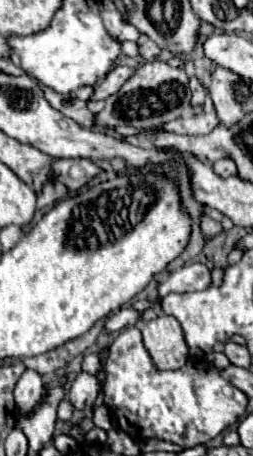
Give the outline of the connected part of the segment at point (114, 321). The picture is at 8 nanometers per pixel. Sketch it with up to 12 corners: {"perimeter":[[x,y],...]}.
{"perimeter":[[121,307],[105,323],[107,331],[121,331],[141,321],[133,307]]}

